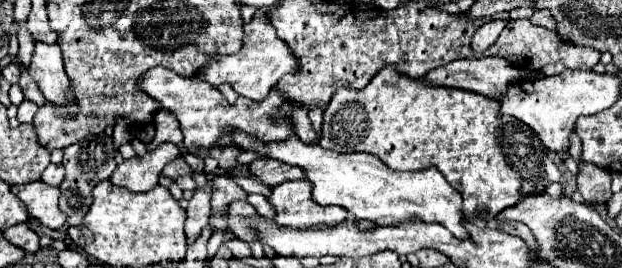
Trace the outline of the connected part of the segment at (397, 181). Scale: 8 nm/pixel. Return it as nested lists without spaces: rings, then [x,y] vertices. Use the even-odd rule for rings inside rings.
[[[239,129],[225,133],[217,145],[233,145],[241,151],[253,151],[269,159],[277,159],[289,165],[297,165],[305,171],[305,179],[313,185],[311,197],[317,205],[339,205],[355,215],[357,221],[367,219],[377,225],[395,225],[417,215],[425,223],[441,223],[455,237],[467,237],[461,213],[461,195],[447,185],[445,177],[435,169],[425,171],[393,171],[379,157],[367,153],[337,153],[323,151],[321,145],[307,145],[295,133],[283,141],[263,143]]]

